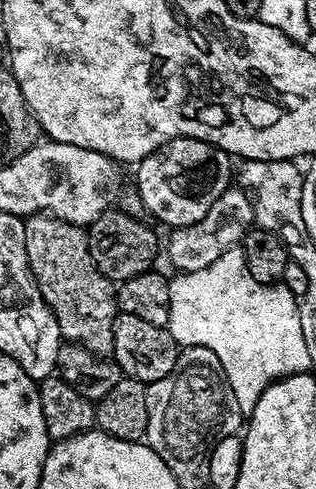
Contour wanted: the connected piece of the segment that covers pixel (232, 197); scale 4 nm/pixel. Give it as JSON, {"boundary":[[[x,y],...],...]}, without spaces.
{"boundary":[[[229,187],[214,201],[210,210],[198,221],[173,230],[166,241],[166,257],[173,265],[173,270],[181,273],[193,273],[208,267],[225,251],[235,248],[255,222],[255,204],[251,196],[240,187]]]}

